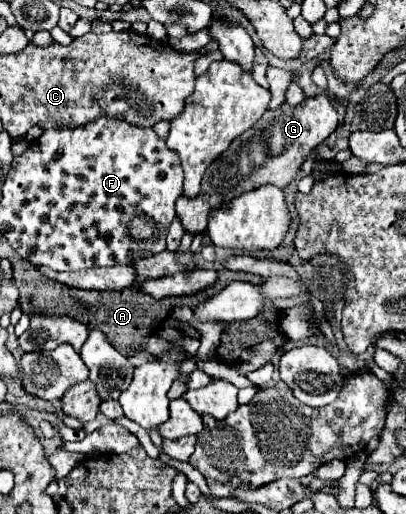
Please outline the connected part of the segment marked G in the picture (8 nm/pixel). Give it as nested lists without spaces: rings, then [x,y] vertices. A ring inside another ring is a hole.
[[[315,95],[305,97],[299,107],[283,105],[275,111],[265,111],[263,117],[247,129],[243,135],[239,135],[225,153],[221,153],[205,171],[201,193],[193,199],[181,195],[177,199],[177,217],[183,223],[183,227],[191,233],[203,233],[207,229],[207,219],[211,213],[211,207],[217,207],[249,189],[261,187],[265,183],[277,185],[283,189],[289,181],[295,179],[303,159],[315,149],[321,141],[325,141],[339,123],[339,115],[335,105],[327,95]]]

